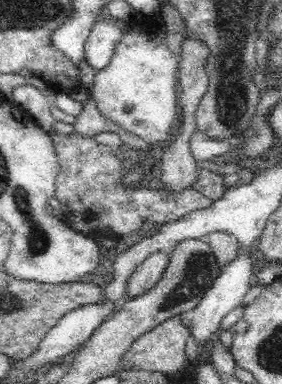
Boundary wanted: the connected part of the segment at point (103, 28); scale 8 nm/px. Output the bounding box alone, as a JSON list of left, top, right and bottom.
[85,19,123,71]

